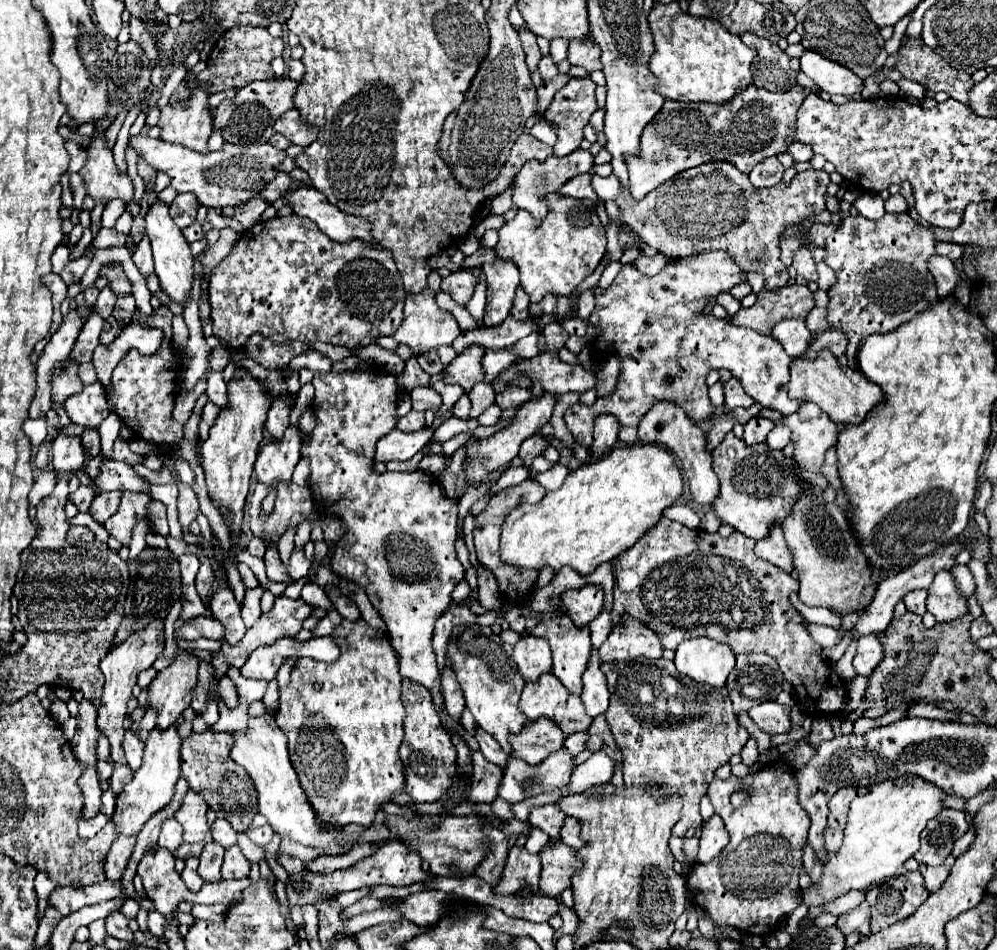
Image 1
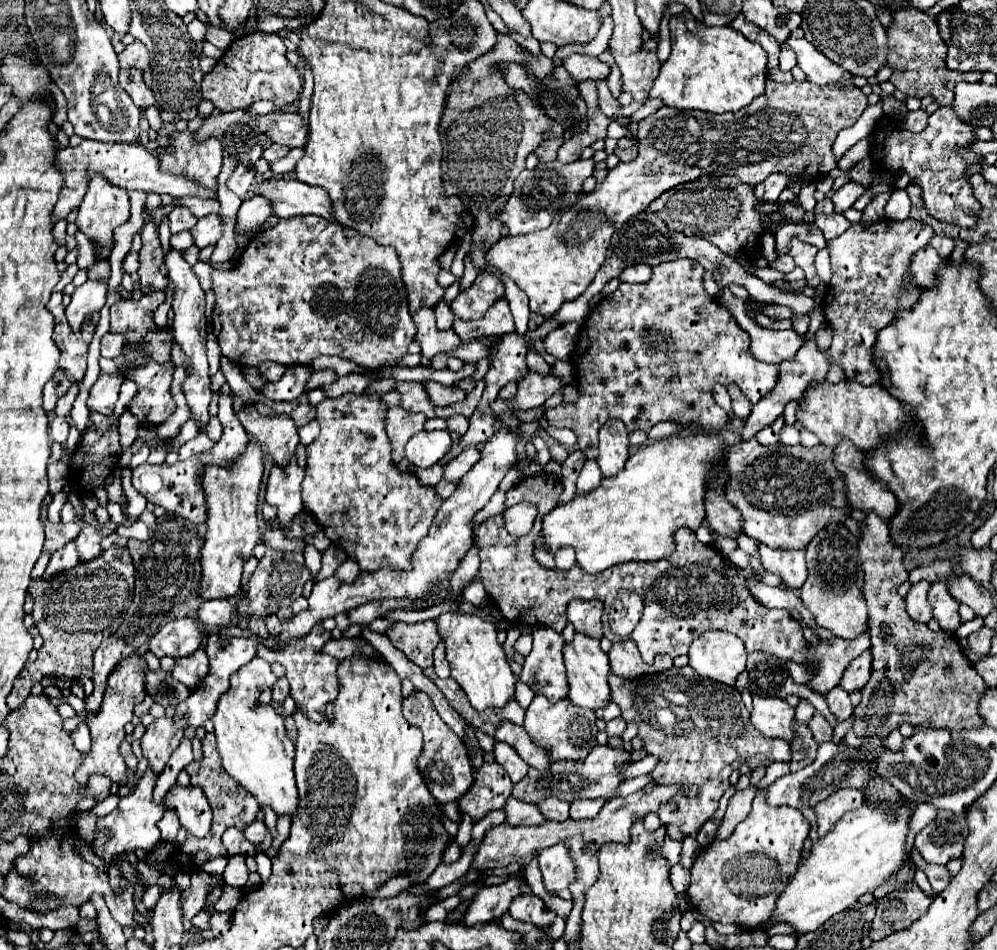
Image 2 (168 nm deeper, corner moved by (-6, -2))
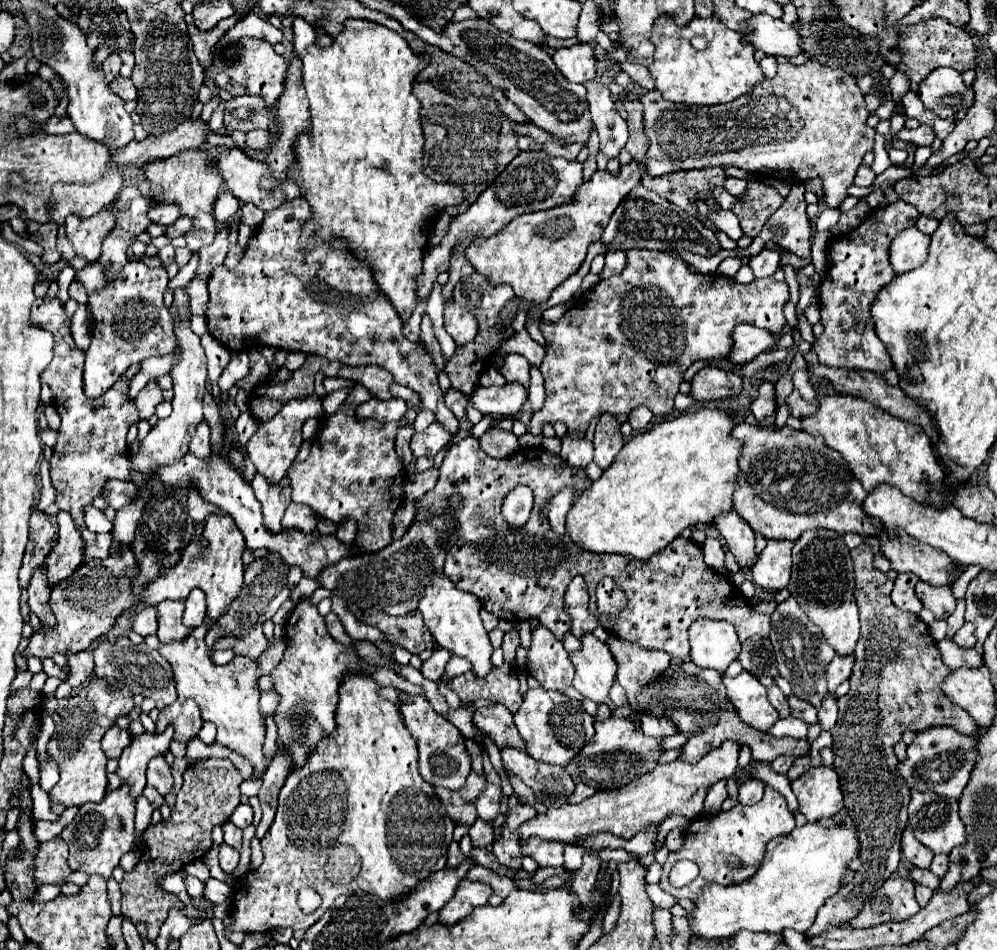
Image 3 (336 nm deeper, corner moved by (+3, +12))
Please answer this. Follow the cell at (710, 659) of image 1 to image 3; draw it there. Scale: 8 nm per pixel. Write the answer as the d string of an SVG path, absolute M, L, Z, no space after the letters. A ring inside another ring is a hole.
M698 618L692 622L688 630L688 642L690 642L690 660L700 668L714 668L716 672L724 674L728 664L734 662L740 654L740 640L734 628L730 628L728 622L714 622Z

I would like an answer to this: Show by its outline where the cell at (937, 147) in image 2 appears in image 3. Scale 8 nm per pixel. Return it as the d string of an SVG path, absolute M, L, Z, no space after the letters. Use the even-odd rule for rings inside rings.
M918 126L916 130L902 128L898 132L898 138L904 140L904 142L914 142L916 146L930 146L932 140L934 140L934 132L932 132L930 126Z

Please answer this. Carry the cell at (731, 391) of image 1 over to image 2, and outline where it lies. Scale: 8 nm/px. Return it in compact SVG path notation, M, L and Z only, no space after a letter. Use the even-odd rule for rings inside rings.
M735 384L727 386L727 392L729 392L731 400L733 400L733 414L737 418L747 418L751 414L751 402L749 402L749 398Z

